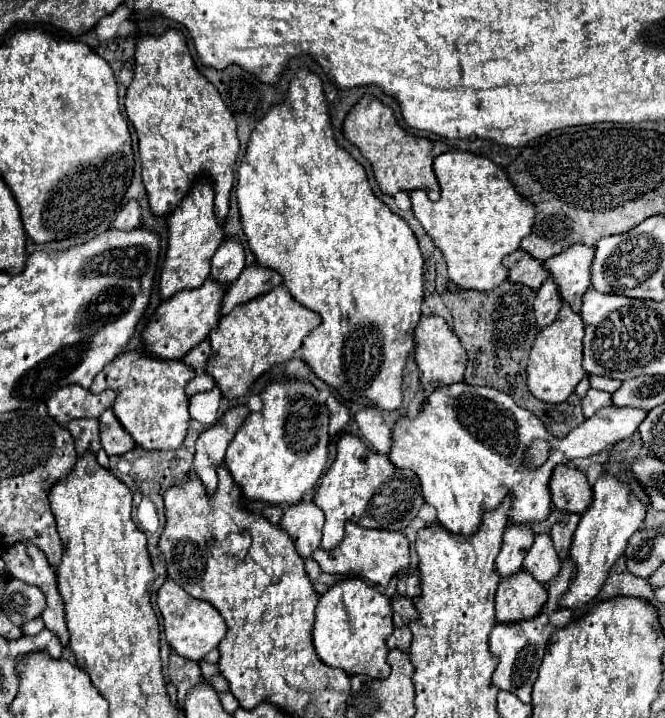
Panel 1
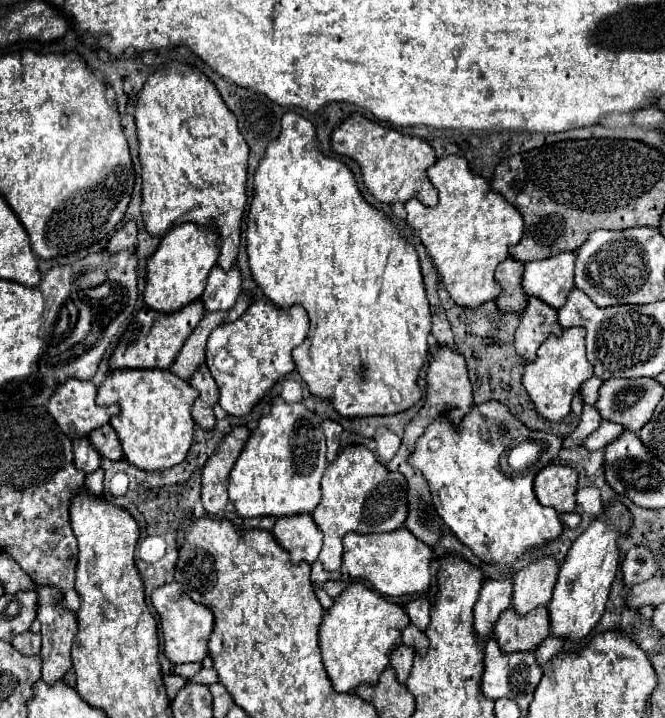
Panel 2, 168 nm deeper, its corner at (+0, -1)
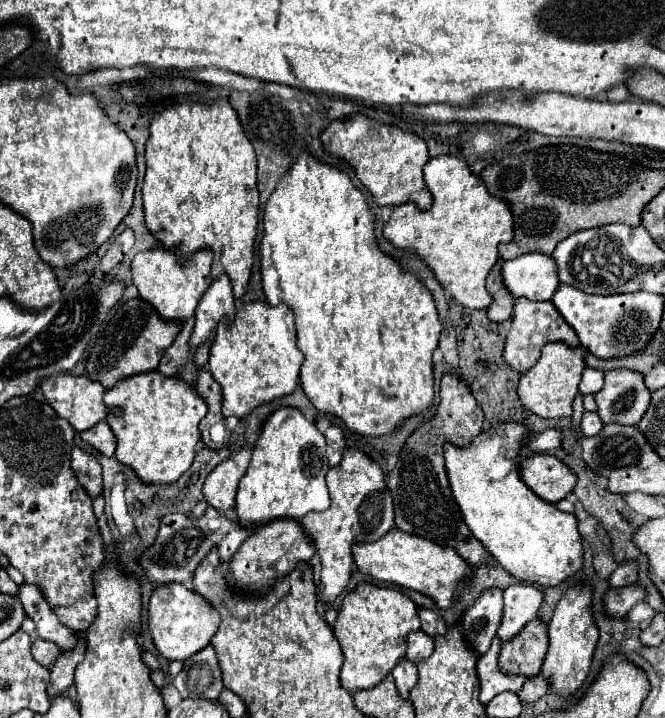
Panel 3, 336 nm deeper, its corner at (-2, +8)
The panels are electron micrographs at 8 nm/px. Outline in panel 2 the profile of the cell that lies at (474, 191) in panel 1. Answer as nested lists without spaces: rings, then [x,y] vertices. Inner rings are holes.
[[[450,155],[438,159],[426,175],[436,187],[440,201],[434,209],[424,207],[420,201],[408,201],[404,205],[408,213],[408,227],[418,231],[420,241],[454,303],[478,309],[500,295],[494,271],[508,257],[508,247],[520,241],[524,219],[516,207],[512,207],[506,199],[500,199],[500,195],[488,187],[484,177],[470,171],[464,157]]]

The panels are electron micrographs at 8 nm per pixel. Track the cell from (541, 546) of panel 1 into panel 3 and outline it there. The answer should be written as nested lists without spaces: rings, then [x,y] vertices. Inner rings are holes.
[[[516,584],[504,590],[504,618],[498,628],[498,638],[502,642],[514,638],[518,630],[536,618],[544,602],[544,592],[528,584]]]

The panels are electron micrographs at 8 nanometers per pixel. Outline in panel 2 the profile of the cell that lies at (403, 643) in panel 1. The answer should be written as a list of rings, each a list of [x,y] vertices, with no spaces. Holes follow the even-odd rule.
[[[398,645],[392,651],[390,667],[396,671],[398,683],[406,683],[406,679],[410,675],[410,669],[412,669],[412,659],[414,659],[414,651],[410,647],[406,647],[406,645]]]

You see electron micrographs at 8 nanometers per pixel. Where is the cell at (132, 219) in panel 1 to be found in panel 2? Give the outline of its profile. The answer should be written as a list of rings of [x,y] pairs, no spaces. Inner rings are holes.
[[[128,221],[124,223],[116,233],[114,237],[108,241],[108,253],[110,255],[116,255],[120,251],[132,251],[134,245],[136,245],[136,233],[138,233],[138,227],[134,221]]]

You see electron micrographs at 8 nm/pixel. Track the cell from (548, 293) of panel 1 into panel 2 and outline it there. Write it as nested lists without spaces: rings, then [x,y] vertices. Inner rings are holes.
[[[528,297],[528,305],[514,335],[516,355],[524,363],[532,363],[536,359],[536,351],[548,339],[548,335],[562,335],[562,327],[558,325],[556,315],[556,309],[540,303],[536,297]]]

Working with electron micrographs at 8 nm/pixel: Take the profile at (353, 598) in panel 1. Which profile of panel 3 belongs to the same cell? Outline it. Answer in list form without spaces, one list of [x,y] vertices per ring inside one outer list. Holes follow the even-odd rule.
[[[368,582],[358,584],[344,596],[334,624],[334,634],[344,654],[340,684],[348,692],[376,686],[406,654],[406,634],[412,630],[420,630],[420,618],[418,606],[406,594]]]

